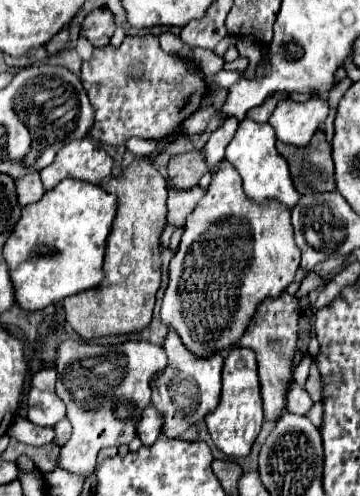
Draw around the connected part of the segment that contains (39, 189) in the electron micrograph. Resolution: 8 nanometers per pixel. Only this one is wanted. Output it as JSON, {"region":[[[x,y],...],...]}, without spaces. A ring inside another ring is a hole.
{"region":[[[29,172],[23,178],[15,180],[17,184],[17,196],[19,196],[19,204],[27,206],[33,202],[39,202],[45,194],[45,188],[41,184],[41,176],[37,172]]]}

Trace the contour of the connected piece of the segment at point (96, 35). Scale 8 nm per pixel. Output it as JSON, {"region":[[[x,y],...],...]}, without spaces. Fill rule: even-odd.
{"region":[[[97,8],[87,14],[83,22],[81,34],[93,44],[93,46],[107,46],[111,42],[111,36],[115,32],[115,18],[107,8]]]}

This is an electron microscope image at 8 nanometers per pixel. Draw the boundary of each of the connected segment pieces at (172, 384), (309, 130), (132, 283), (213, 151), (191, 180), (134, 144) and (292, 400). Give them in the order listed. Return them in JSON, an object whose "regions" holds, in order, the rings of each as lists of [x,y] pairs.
{"regions":[[[[169,332],[163,344],[167,352],[167,368],[161,376],[155,378],[153,382],[153,400],[151,404],[155,410],[163,416],[163,426],[161,434],[165,436],[181,436],[185,430],[191,426],[197,426],[199,420],[203,420],[207,414],[211,414],[221,396],[221,366],[223,366],[223,356],[213,354],[209,360],[197,360],[183,344],[177,340],[175,332]]],[[[283,98],[273,110],[269,124],[273,126],[277,140],[303,148],[309,144],[315,130],[325,122],[327,112],[327,100],[307,100],[299,104],[291,98]]],[[[141,158],[131,162],[119,178],[111,178],[103,186],[119,200],[117,218],[105,250],[103,284],[97,290],[85,290],[63,300],[65,318],[83,340],[145,330],[151,322],[155,294],[161,286],[161,234],[167,224],[167,184],[163,176],[149,160]]],[[[227,118],[223,122],[223,126],[219,127],[219,130],[215,130],[209,138],[209,142],[205,144],[205,150],[207,150],[207,164],[209,167],[215,166],[224,159],[225,149],[229,140],[233,138],[235,130],[239,126],[239,120],[237,118]]],[[[197,150],[187,152],[187,154],[179,154],[169,160],[171,186],[175,186],[179,190],[187,190],[191,186],[197,186],[205,172],[209,172],[209,168]]],[[[137,136],[129,138],[125,145],[129,151],[139,157],[151,156],[158,147],[156,140],[145,140],[144,138],[137,138]]],[[[293,384],[289,390],[289,396],[287,396],[287,410],[293,414],[299,414],[299,416],[305,416],[311,410],[311,406],[313,406],[313,400],[307,394],[307,390]]]]}

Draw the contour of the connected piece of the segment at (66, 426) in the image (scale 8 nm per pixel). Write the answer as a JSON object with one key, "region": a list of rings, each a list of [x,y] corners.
{"region":[[[65,418],[65,420],[61,420],[61,424],[57,424],[55,428],[55,444],[59,444],[59,446],[65,446],[67,444],[67,440],[69,440],[69,436],[71,436],[71,424],[69,424],[69,420]]]}

